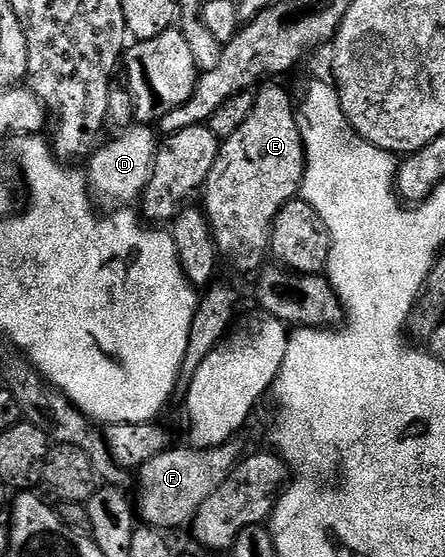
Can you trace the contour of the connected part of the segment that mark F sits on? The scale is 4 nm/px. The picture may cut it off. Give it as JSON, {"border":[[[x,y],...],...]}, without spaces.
{"border":[[[227,443],[218,445],[215,449],[196,449],[193,447],[185,447],[186,449],[177,449],[171,447],[163,451],[160,455],[156,455],[156,459],[148,459],[148,463],[144,463],[144,467],[137,470],[138,477],[138,503],[136,499],[136,513],[139,518],[142,517],[147,526],[153,527],[159,531],[167,531],[166,529],[178,529],[181,525],[189,526],[193,522],[194,516],[200,511],[200,507],[204,507],[204,499],[208,499],[208,495],[212,495],[221,485],[229,479],[231,473],[234,472],[239,464],[237,444]]]}

